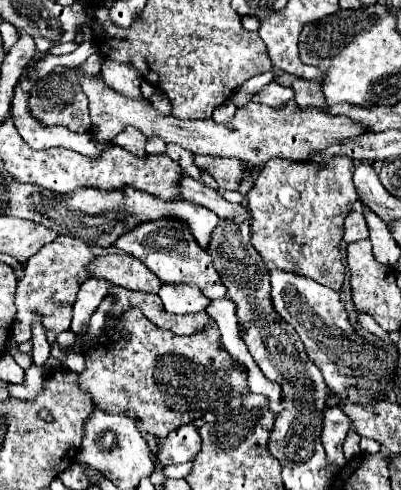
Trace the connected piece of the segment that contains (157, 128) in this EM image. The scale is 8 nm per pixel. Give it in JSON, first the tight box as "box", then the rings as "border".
{"box":[81,75,367,163],"border":[[[81,75],[81,89],[89,99],[91,119],[93,119],[93,135],[101,141],[115,139],[121,129],[127,125],[137,127],[143,135],[161,137],[165,143],[175,143],[185,147],[193,153],[203,155],[225,155],[243,159],[249,163],[265,163],[271,157],[283,157],[291,161],[307,161],[309,157],[325,151],[333,143],[341,143],[345,139],[357,137],[367,133],[361,123],[345,117],[345,115],[331,115],[321,107],[297,107],[295,99],[289,99],[281,109],[273,109],[261,103],[247,103],[239,107],[237,113],[231,117],[229,123],[215,123],[213,119],[203,121],[181,121],[177,117],[163,117],[151,105],[141,103],[137,99],[129,99],[111,87],[107,87],[99,77],[83,77]]]}

